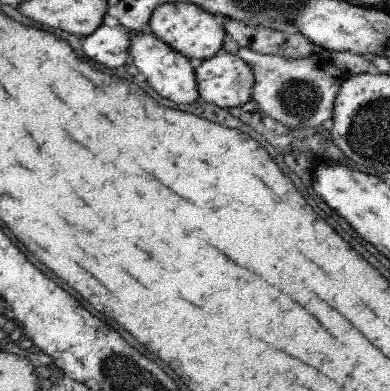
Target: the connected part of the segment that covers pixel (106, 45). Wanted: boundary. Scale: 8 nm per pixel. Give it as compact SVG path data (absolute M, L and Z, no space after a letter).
M102 24L83 39L82 52L86 54L86 58L114 70L130 63L130 38L131 32L124 26L118 24L109 27Z

